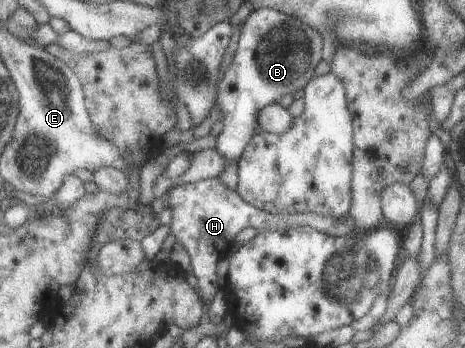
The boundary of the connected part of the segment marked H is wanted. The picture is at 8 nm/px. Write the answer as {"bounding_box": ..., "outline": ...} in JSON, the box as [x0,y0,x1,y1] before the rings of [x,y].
{"bounding_box":[164,177,337,324],"outline":[[[216,177],[193,183],[177,184],[164,195],[164,201],[171,210],[169,233],[175,236],[175,242],[181,244],[181,248],[187,252],[187,256],[190,258],[190,271],[196,278],[196,293],[201,300],[201,308],[203,308],[199,322],[201,324],[208,322],[209,306],[217,292],[215,263],[221,250],[225,250],[228,243],[232,242],[243,228],[254,228],[256,231],[277,231],[293,230],[309,224],[315,230],[324,231],[326,228],[334,226],[335,220],[337,220],[333,216],[317,216],[317,214],[303,214],[303,212],[299,212],[299,214],[271,214],[265,210],[257,210],[255,206],[241,200],[236,192],[225,188]]]}

